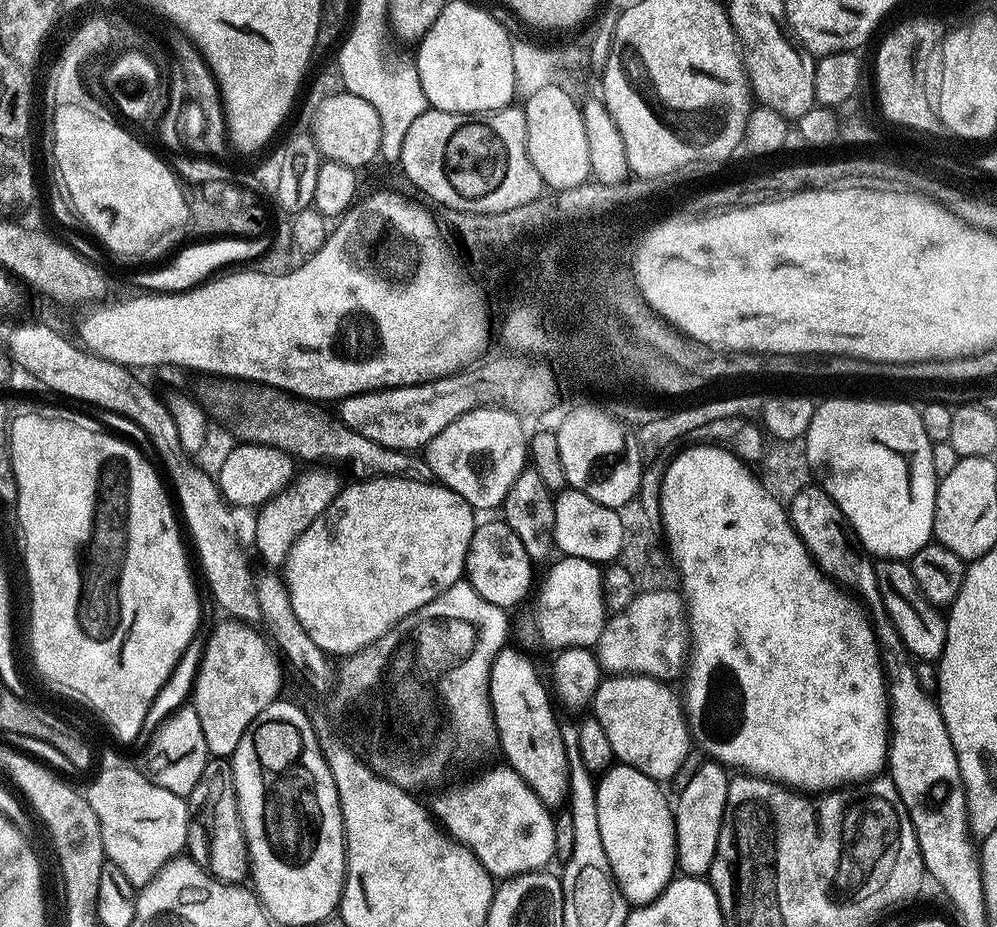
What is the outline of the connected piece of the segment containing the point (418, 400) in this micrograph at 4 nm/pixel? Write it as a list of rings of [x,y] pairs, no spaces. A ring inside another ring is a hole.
[[[432,382],[406,385],[403,388],[382,388],[375,392],[362,392],[358,396],[345,396],[339,401],[339,423],[353,428],[358,434],[370,438],[387,448],[399,448],[409,454],[424,450],[434,437],[464,412],[481,403],[472,388],[460,384],[457,388],[444,388],[436,392]]]

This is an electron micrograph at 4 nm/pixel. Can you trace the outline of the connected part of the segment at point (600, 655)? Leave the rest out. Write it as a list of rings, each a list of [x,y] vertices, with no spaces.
[[[664,588],[657,592],[641,591],[626,610],[615,613],[605,623],[600,641],[594,646],[594,653],[605,673],[653,676],[665,682],[676,682],[679,676],[681,679],[685,675],[686,661],[690,656],[690,620],[686,615],[685,597],[676,592],[667,592]]]

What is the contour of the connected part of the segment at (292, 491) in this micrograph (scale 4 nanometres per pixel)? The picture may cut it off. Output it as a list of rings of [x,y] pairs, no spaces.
[[[312,472],[309,476],[302,476],[292,487],[280,492],[273,500],[261,504],[255,513],[255,516],[257,515],[255,551],[258,554],[266,554],[266,557],[268,554],[287,554],[282,556],[282,562],[278,562],[278,570],[287,565],[288,555],[296,539],[327,510],[342,487],[342,481],[328,472]]]

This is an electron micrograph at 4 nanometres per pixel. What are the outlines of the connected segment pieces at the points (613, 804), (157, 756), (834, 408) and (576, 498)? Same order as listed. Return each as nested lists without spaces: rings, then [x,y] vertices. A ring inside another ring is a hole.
[[[619,762],[613,763],[612,767],[599,777],[596,786],[598,831],[602,834],[602,847],[606,849],[606,858],[612,867],[612,873],[616,876],[616,883],[620,885],[620,893],[632,906],[648,904],[649,901],[655,900],[664,893],[665,886],[674,879],[674,862],[666,862],[666,856],[664,856],[664,860],[662,860],[664,864],[660,864],[660,868],[646,868],[642,862],[642,856],[640,856],[640,846],[648,846],[648,844],[640,844],[640,822],[644,822],[644,828],[648,828],[648,832],[654,834],[654,838],[656,838],[656,834],[658,834],[656,826],[664,824],[662,810],[670,807],[663,794],[660,793],[660,788],[661,785],[646,774]]]
[[[185,706],[168,716],[156,728],[156,733],[148,740],[148,749],[144,752],[142,771],[158,786],[170,790],[185,798],[201,784],[209,771],[210,753],[206,746],[206,737],[202,735],[202,722],[198,722],[196,709]],[[208,768],[208,769],[207,769]],[[204,771],[205,776],[204,776]],[[204,776],[204,777],[203,777]]]
[[[836,396],[833,400],[819,401],[808,432],[802,438],[802,449],[819,487],[836,503],[861,549],[876,558],[908,562],[933,539],[938,481],[932,461],[933,442],[922,427],[920,408],[904,398],[888,399],[892,400],[851,400],[848,396]]]
[[[577,488],[561,491],[555,497],[554,503],[556,506],[555,547],[563,555],[594,560],[601,566],[615,561],[621,555],[626,527],[617,509],[607,508],[594,502],[594,498],[578,491]]]

